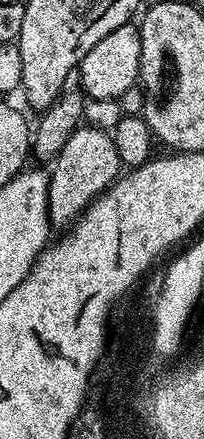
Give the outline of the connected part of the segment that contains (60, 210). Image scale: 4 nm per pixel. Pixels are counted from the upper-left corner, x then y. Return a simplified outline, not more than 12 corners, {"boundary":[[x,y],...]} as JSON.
{"boundary":[[76,128],[49,172],[66,229],[119,178],[114,136]]}

